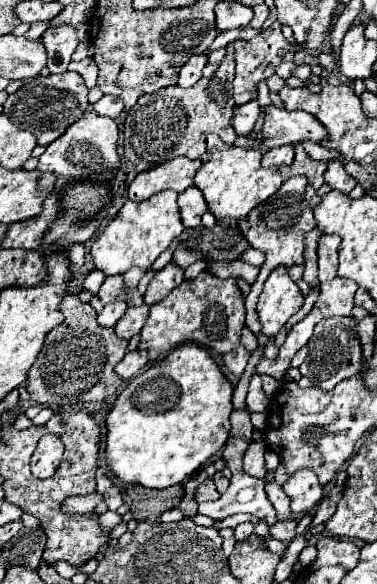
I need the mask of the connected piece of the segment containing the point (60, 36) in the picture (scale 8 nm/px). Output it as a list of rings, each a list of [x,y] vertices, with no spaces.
[[[70,24],[62,26],[50,26],[42,34],[42,44],[48,50],[48,70],[52,74],[60,74],[68,70],[68,64],[72,60],[72,54],[78,46],[78,36],[76,28]]]

